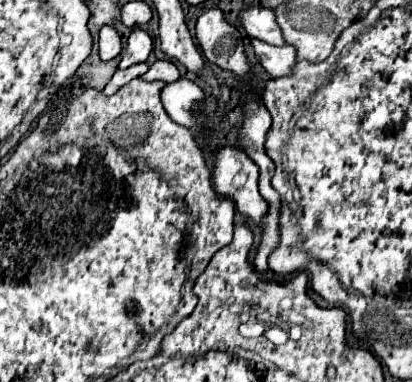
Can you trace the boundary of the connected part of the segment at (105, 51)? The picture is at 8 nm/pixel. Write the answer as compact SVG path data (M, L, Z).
M103 26L99 30L99 58L101 60L113 60L121 52L121 38L115 32L113 26Z

